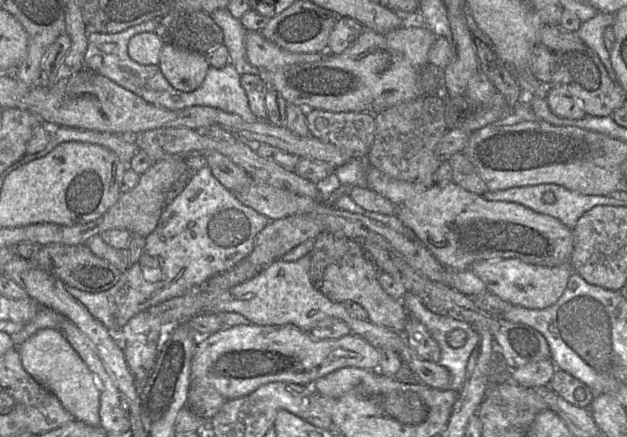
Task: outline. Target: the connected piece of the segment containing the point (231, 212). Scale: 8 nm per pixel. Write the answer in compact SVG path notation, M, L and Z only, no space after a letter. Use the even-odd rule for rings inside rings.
M199 166L190 176L180 193L165 204L155 229L145 236L144 253L158 258L158 268L149 268L138 263L122 271L118 282L110 289L90 293L66 286L66 291L83 304L110 332L120 339L120 330L136 314L143 310L195 291L211 277L231 269L253 250L256 235L270 220L254 209L242 204L236 195L224 187L212 174L209 167Z

